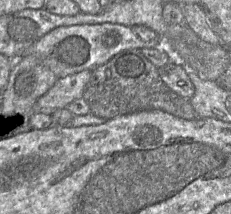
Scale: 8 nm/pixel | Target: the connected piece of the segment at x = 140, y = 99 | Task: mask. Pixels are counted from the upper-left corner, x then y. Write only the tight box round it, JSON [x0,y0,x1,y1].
[83,49,200,120]

